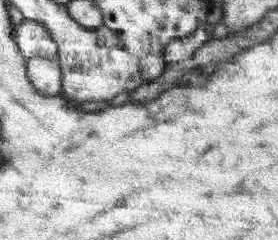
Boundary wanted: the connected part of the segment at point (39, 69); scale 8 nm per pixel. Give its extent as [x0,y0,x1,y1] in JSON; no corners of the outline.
[27,58,61,96]

